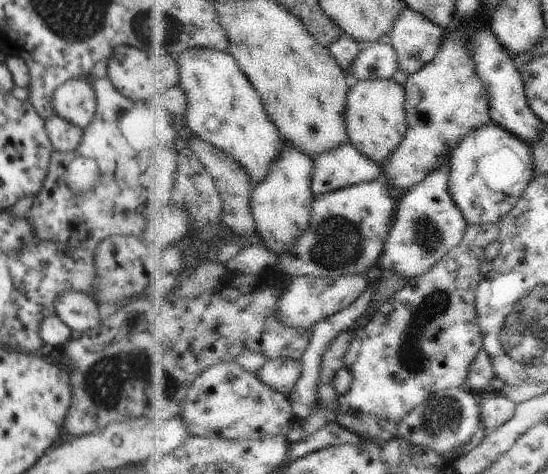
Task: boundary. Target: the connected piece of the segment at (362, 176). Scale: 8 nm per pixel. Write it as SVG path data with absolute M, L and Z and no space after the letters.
M349 142L317 158L314 193L319 198L383 176L382 166Z

